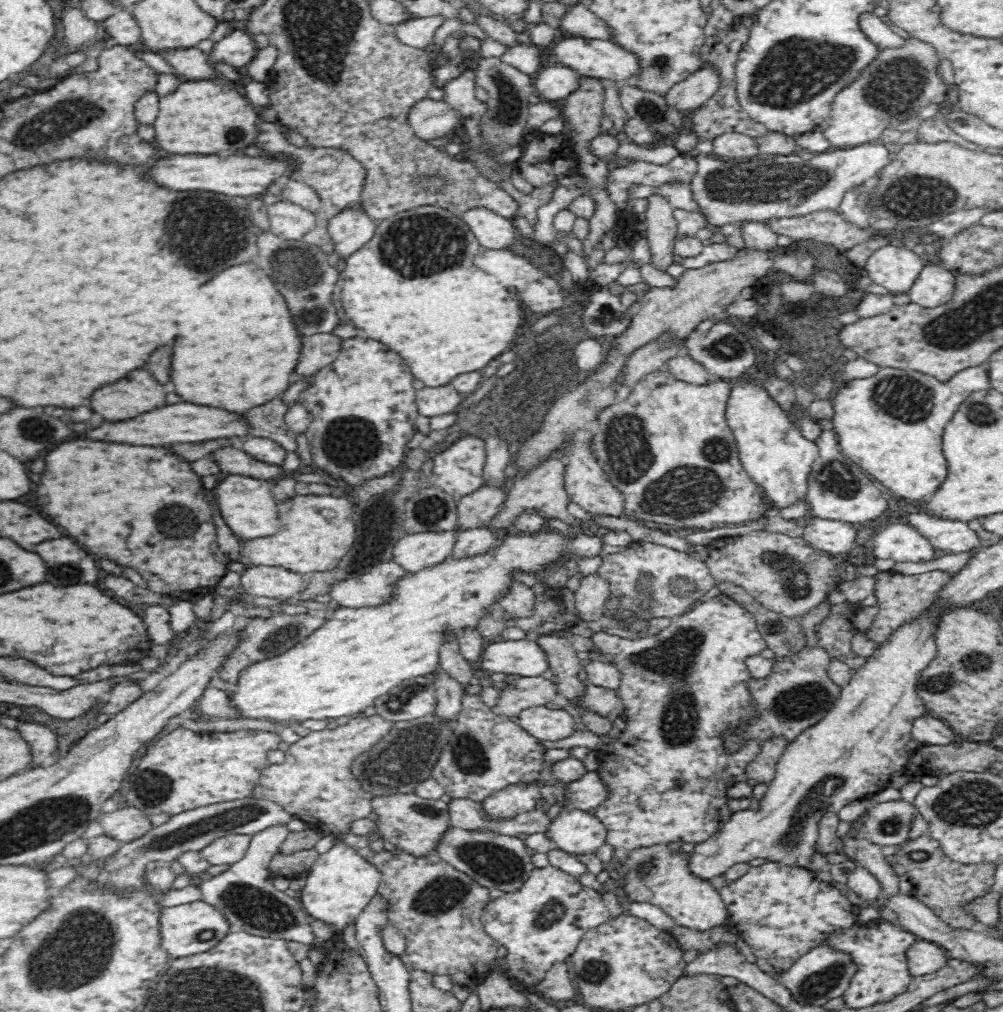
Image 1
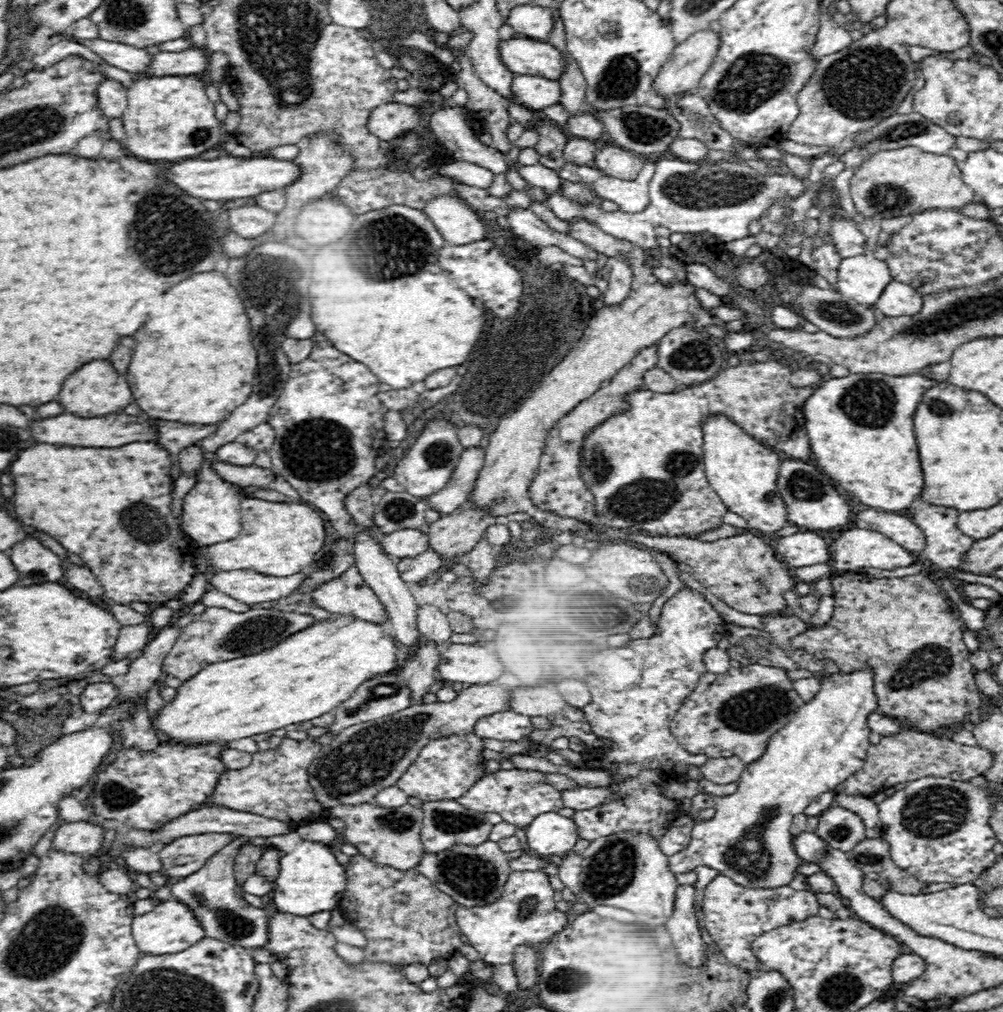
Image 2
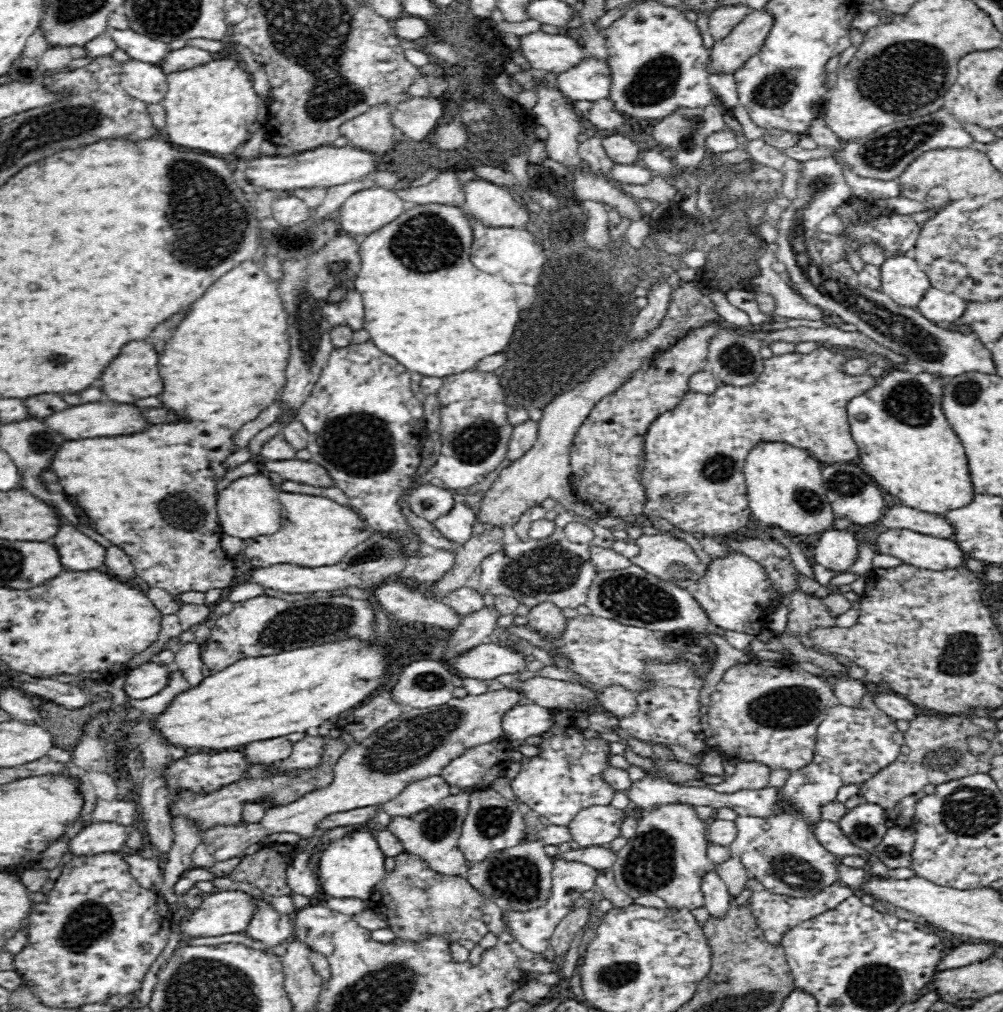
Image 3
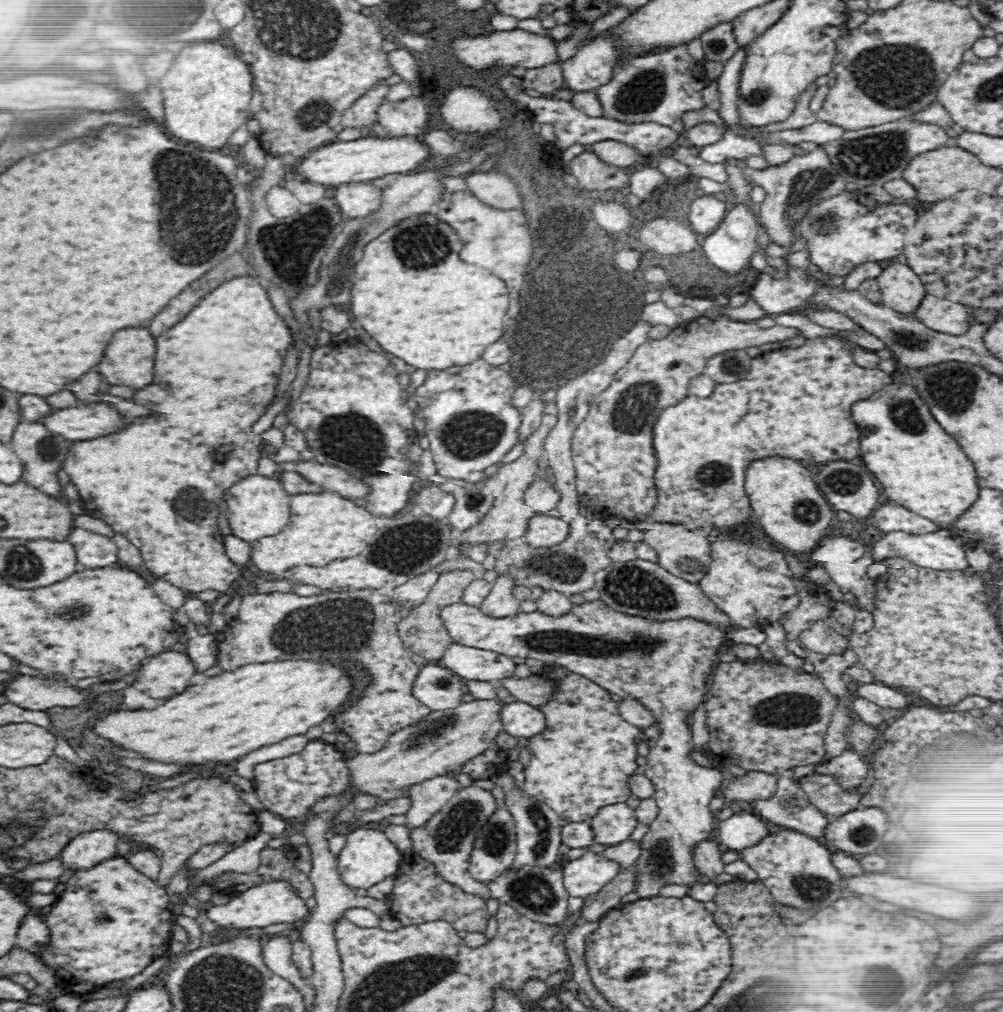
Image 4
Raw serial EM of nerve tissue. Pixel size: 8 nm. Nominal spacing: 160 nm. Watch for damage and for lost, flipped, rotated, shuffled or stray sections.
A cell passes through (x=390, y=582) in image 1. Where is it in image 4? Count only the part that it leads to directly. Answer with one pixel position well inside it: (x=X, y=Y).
(x=665, y=664)

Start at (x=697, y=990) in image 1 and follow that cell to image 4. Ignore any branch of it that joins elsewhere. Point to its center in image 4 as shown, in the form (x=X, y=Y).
(x=764, y=984)

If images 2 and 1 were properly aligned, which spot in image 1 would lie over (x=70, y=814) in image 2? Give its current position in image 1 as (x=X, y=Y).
(x=106, y=808)

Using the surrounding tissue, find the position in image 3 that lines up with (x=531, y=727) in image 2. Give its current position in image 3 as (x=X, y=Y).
(x=567, y=722)

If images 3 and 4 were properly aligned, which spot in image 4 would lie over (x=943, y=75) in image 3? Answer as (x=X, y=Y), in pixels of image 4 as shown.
(x=936, y=73)

